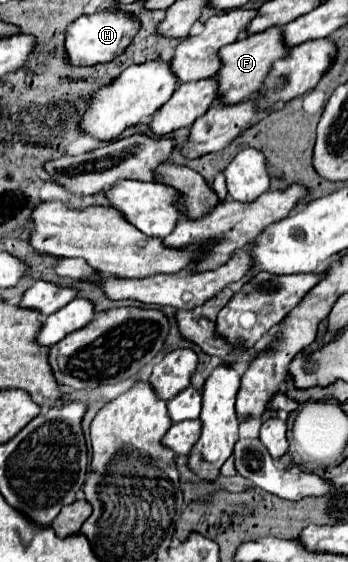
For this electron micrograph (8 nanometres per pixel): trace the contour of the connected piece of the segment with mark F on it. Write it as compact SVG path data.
M270 27L258 35L248 35L246 39L240 39L220 49L218 53L220 69L216 71L216 77L218 77L218 101L222 105L242 103L244 99L250 99L252 93L258 91L258 87L262 87L264 77L270 71L270 63L282 59L282 55L288 55L290 47L286 47L280 41L282 41L282 29Z

